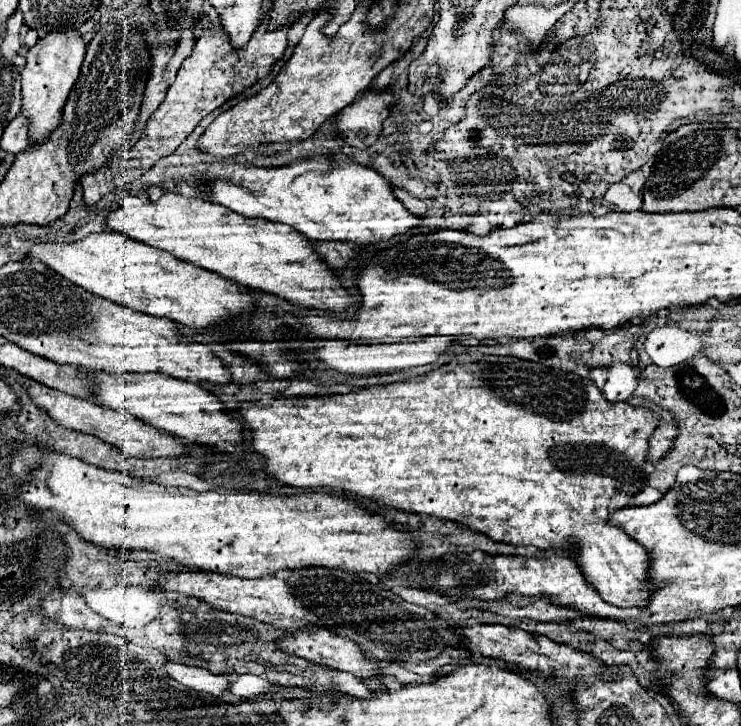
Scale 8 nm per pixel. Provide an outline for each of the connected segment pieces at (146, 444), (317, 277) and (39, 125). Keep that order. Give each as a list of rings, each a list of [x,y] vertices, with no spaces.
[[[20,376],[18,382],[22,386],[26,386],[30,400],[44,410],[56,424],[60,424],[62,428],[70,428],[70,430],[80,430],[80,432],[88,432],[94,434],[98,438],[102,438],[108,444],[118,446],[120,450],[124,450],[128,456],[136,456],[136,458],[158,458],[158,456],[180,456],[186,450],[186,444],[178,442],[174,436],[170,434],[160,434],[154,426],[134,418],[132,414],[124,412],[124,410],[112,410],[112,408],[104,408],[98,406],[90,400],[84,398],[76,398],[76,396],[68,396],[66,392],[48,388],[36,380],[24,378]]]
[[[164,192],[156,202],[144,196],[126,196],[124,202],[106,216],[104,224],[106,230],[118,230],[132,240],[166,250],[180,260],[212,270],[242,286],[272,292],[304,308],[340,312],[354,304],[332,270],[324,266],[308,238],[288,224],[246,218],[198,196],[174,192]]]
[[[64,26],[62,30],[50,32],[40,38],[26,54],[26,66],[22,74],[22,110],[28,114],[30,122],[30,142],[46,138],[60,124],[60,106],[68,98],[68,90],[74,86],[82,58],[86,54],[86,42],[74,26]]]

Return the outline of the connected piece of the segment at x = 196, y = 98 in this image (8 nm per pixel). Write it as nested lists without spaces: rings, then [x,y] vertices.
[[[262,22],[258,24],[258,28],[254,30],[252,38],[244,48],[232,46],[230,36],[222,28],[222,24],[210,24],[208,28],[202,28],[202,34],[194,44],[192,56],[182,62],[174,84],[166,92],[164,102],[152,114],[144,134],[130,150],[128,160],[138,162],[130,166],[142,166],[142,168],[154,166],[154,162],[158,162],[162,156],[172,154],[172,150],[176,150],[184,142],[184,138],[200,124],[204,116],[220,108],[228,98],[240,94],[246,86],[252,86],[258,78],[264,78],[270,72],[272,64],[278,58],[282,58],[288,44],[290,28],[292,26],[284,24],[270,32],[268,26]]]

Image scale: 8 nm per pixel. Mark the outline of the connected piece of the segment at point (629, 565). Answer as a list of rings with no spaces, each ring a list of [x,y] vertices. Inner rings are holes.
[[[460,354],[452,356],[452,360],[436,370],[430,370],[428,374],[420,374],[414,378],[408,378],[404,382],[394,384],[382,384],[382,386],[370,386],[346,394],[330,394],[330,396],[298,396],[298,398],[276,398],[270,406],[260,408],[256,402],[246,406],[242,404],[238,410],[234,410],[244,424],[252,432],[252,446],[254,452],[264,458],[264,472],[282,484],[298,486],[298,488],[330,488],[334,492],[354,494],[368,500],[378,502],[380,506],[392,506],[396,510],[404,512],[416,512],[416,514],[428,514],[436,516],[440,520],[452,520],[458,522],[474,532],[482,532],[490,536],[492,540],[508,542],[508,544],[522,544],[522,546],[536,546],[536,548],[566,548],[572,542],[580,548],[580,568],[586,576],[586,580],[600,592],[602,600],[606,600],[612,606],[646,606],[650,596],[650,584],[648,584],[648,552],[626,536],[624,530],[610,526],[608,516],[628,506],[630,498],[646,486],[646,476],[642,472],[642,462],[648,454],[648,438],[652,430],[658,426],[658,414],[646,408],[634,408],[626,402],[608,402],[602,392],[596,388],[596,384],[590,378],[582,378],[576,372],[564,372],[546,368],[536,362],[526,362],[512,356],[486,356],[486,354]]]

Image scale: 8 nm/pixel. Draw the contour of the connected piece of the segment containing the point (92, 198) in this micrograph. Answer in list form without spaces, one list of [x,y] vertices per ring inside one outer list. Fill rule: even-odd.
[[[82,176],[80,186],[82,186],[82,192],[84,192],[86,204],[96,204],[106,192],[110,192],[114,188],[112,184],[96,184],[96,176]]]

